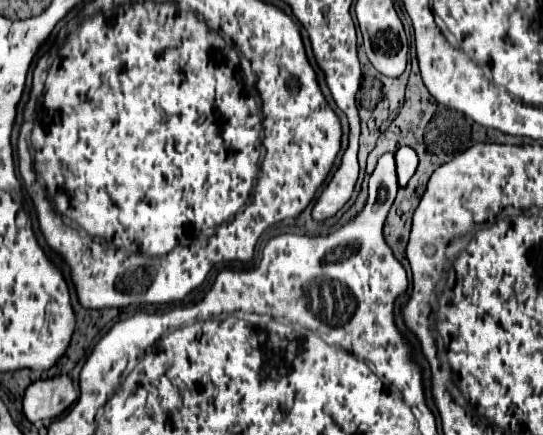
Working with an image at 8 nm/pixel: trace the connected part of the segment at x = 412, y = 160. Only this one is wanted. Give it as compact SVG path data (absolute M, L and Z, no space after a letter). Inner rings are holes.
M400 147L396 151L396 171L398 171L400 187L404 187L410 181L416 167L418 167L418 155L414 155L414 149L412 147Z

